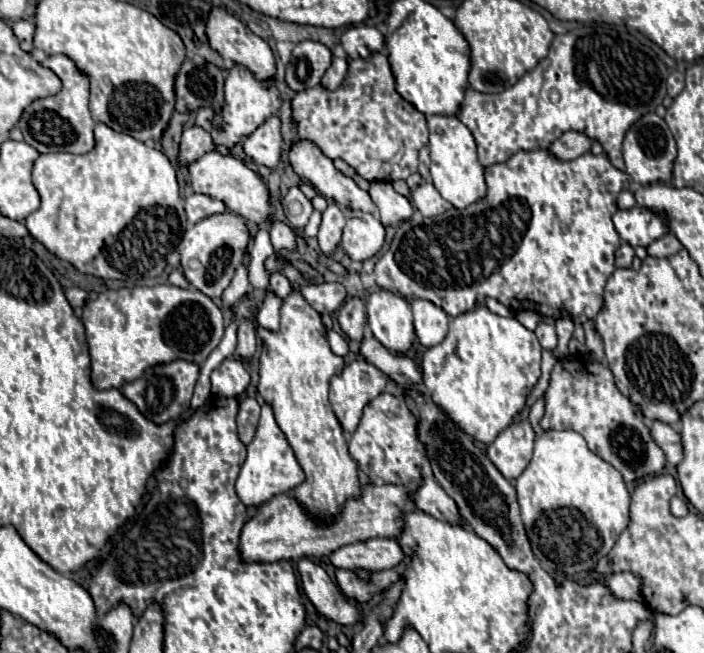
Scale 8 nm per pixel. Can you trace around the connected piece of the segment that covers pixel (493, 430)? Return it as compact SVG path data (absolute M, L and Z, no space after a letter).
M486 306L450 320L450 330L438 346L422 356L424 392L478 442L490 444L524 406L524 400L540 376L540 342L514 316L502 318Z

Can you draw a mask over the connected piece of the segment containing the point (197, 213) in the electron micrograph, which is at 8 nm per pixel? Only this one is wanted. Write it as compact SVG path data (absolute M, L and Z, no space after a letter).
M188 194L186 196L186 216L190 222L200 222L212 214L226 212L224 202L206 196L206 194Z

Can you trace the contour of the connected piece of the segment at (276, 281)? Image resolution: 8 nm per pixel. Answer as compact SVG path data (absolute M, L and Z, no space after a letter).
M274 272L270 275L268 290L274 290L280 298L286 298L286 296L290 296L294 292L292 284L280 272Z

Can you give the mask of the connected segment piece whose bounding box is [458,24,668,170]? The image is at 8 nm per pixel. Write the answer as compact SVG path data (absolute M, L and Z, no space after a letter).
M590 24L590 28L576 28L572 32L566 32L566 34L558 34L550 46L550 52L548 56L534 68L530 70L528 74L524 74L512 88L504 90L504 92L498 92L498 94L482 94L478 90L472 90L468 88L466 90L466 98L464 98L464 104L462 104L462 110L458 112L458 118L462 124L468 126L468 130L472 132L474 136L474 142L478 146L478 158L480 158L480 164L482 166L490 166L490 164L498 164L498 162L506 162L512 154L516 154L518 150L536 150L536 148L548 148L556 138L560 138L564 132L568 130L580 130L584 132L586 136L590 136L592 140L598 140L604 148L604 152L608 154L610 160L618 160L618 170L624 170L624 160L622 160L622 140L624 140L624 134L626 130L636 122L640 120L646 112L654 112L654 108L658 104L662 104L664 96L666 96L666 78L668 78L668 68L666 64L656 56L654 50L650 50L648 46L640 44L628 30L626 26L610 26L610 24Z

